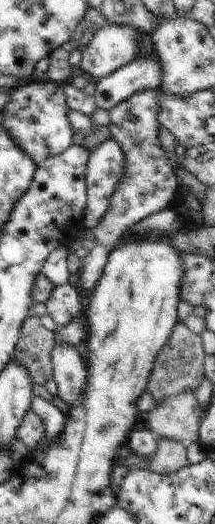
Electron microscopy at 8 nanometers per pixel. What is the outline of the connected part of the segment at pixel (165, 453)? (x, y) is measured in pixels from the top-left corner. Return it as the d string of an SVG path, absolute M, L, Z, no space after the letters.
M158 438L157 450L149 461L149 469L161 476L176 474L181 468L190 465L187 458L187 443Z

